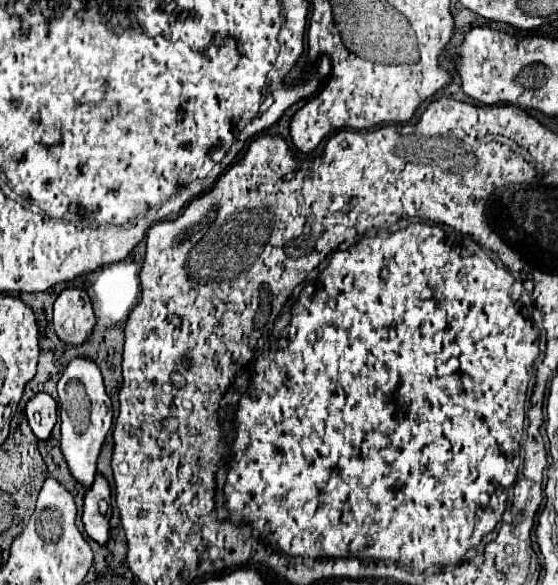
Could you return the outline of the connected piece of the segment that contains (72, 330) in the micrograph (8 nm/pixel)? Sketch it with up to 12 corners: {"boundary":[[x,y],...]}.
{"boundary":[[67,287],[53,307],[61,341],[83,343],[95,325],[85,289]]}

